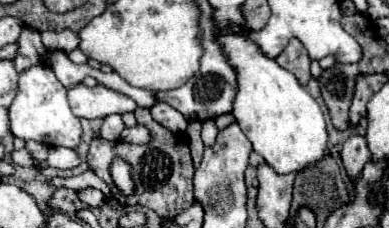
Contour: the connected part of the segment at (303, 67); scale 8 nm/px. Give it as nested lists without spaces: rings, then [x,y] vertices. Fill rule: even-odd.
[[[291,39],[289,45],[285,47],[285,51],[277,57],[277,63],[281,67],[285,67],[287,71],[293,71],[293,75],[297,77],[297,81],[305,87],[307,81],[311,79],[311,73],[309,73],[309,55],[303,47],[303,43],[299,39]]]

